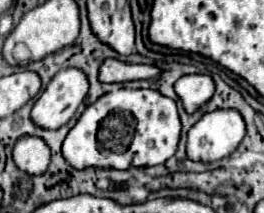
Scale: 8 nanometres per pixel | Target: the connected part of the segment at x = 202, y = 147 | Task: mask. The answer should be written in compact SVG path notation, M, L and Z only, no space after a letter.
M235 109L205 113L187 137L187 157L193 161L217 161L231 155L245 137L245 121Z

